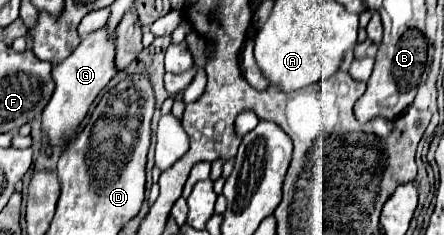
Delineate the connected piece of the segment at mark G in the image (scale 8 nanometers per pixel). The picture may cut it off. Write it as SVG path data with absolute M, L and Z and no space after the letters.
M107 26L99 28L97 32L91 32L87 38L81 40L81 44L73 50L73 54L69 58L65 58L61 64L53 66L55 92L43 110L43 132L47 134L49 142L61 144L65 138L69 138L77 132L81 120L87 116L89 106L93 104L93 100L99 96L99 92L107 86L107 82L115 74L117 74L115 34L111 36L107 32Z

